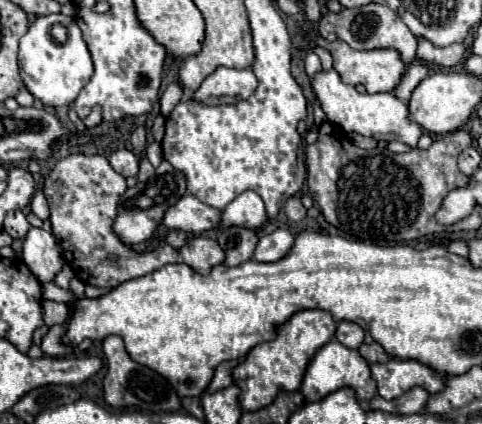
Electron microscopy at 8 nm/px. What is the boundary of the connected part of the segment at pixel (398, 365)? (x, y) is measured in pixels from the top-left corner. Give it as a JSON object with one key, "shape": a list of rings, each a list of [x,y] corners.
{"shape":[[[390,358],[386,364],[372,364],[370,370],[378,382],[378,394],[384,400],[400,398],[412,386],[424,386],[430,394],[436,394],[444,388],[444,380],[416,360]]]}

